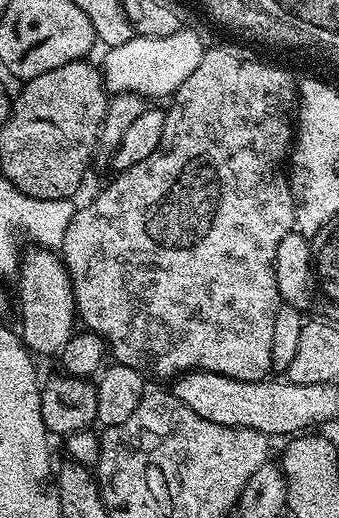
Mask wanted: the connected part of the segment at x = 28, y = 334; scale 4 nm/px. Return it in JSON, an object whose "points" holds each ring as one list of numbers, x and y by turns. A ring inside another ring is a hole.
{"points":[[33,246,22,255,21,262,19,265,19,292,21,294,21,322,23,324,22,328,19,328,19,334,22,340,25,343,27,349,29,349,30,353,39,356,39,354,43,356,57,356,60,355,62,349,65,348,67,342,70,338,75,334,75,329,77,326,77,315,76,315,76,306,75,298,73,297,73,283,71,282,71,278,69,277,69,271,65,268,65,261,62,259,60,255,56,251,50,250,48,248,42,248,40,246]]}

